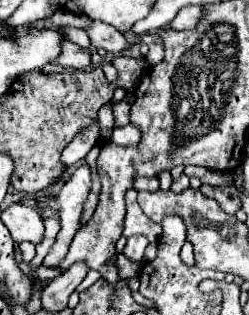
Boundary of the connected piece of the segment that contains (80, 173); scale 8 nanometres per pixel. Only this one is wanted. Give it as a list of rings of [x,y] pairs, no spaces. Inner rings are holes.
[[[81,165],[73,173],[73,177],[61,187],[61,191],[45,201],[45,205],[51,207],[51,211],[61,221],[61,231],[57,235],[55,245],[51,247],[47,265],[55,267],[65,257],[75,233],[79,231],[79,219],[81,219],[83,203],[89,195],[89,187],[91,187],[91,171],[87,165]]]

